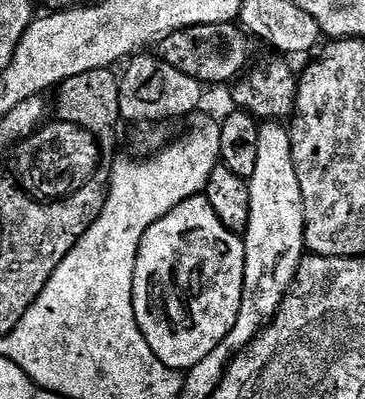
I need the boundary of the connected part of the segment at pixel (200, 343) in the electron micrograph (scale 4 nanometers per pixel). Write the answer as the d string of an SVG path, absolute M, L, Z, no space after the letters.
M199 193L176 205L144 233L134 270L136 321L165 367L185 373L199 364L236 325L244 290L243 236L230 231Z

